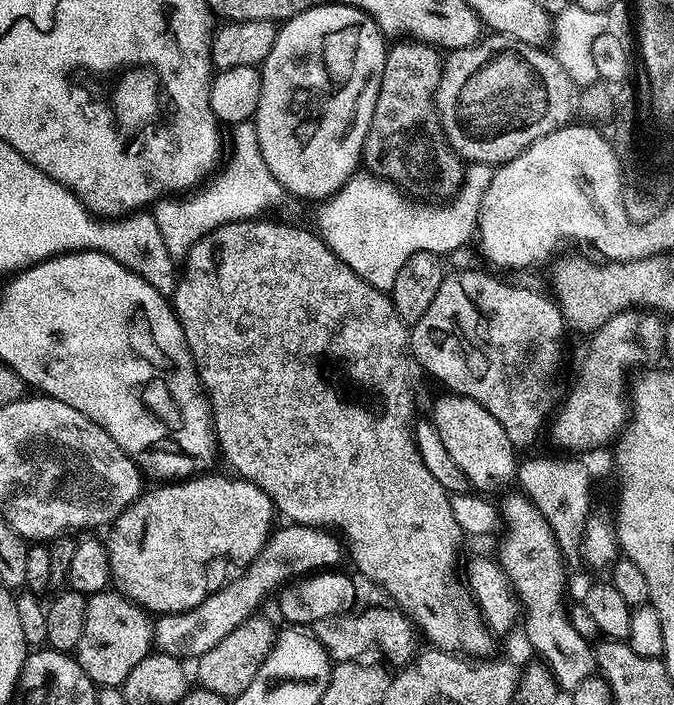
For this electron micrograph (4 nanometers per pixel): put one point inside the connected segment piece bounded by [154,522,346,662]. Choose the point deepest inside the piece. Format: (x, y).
(297, 551)

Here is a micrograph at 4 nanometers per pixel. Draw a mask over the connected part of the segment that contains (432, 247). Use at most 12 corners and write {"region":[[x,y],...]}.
{"region":[[491,164],[442,210],[350,176],[317,207],[325,246],[379,292],[414,254],[477,235]]}

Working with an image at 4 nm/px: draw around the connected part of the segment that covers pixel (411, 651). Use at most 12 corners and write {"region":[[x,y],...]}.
{"region":[[355,573],[351,607],[312,634],[335,663],[376,648],[394,668],[417,655],[416,628],[388,592]]}

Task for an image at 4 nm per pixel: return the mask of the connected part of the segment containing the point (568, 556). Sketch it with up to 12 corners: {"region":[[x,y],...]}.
{"region":[[521,459],[515,483],[565,565],[580,564],[592,476],[580,460]]}

